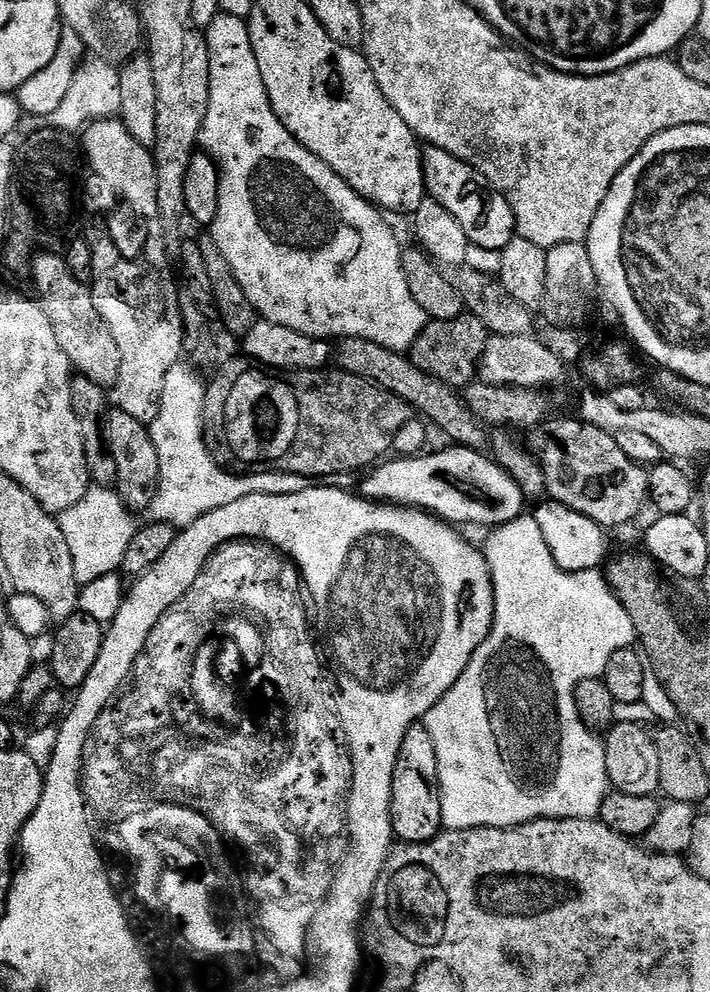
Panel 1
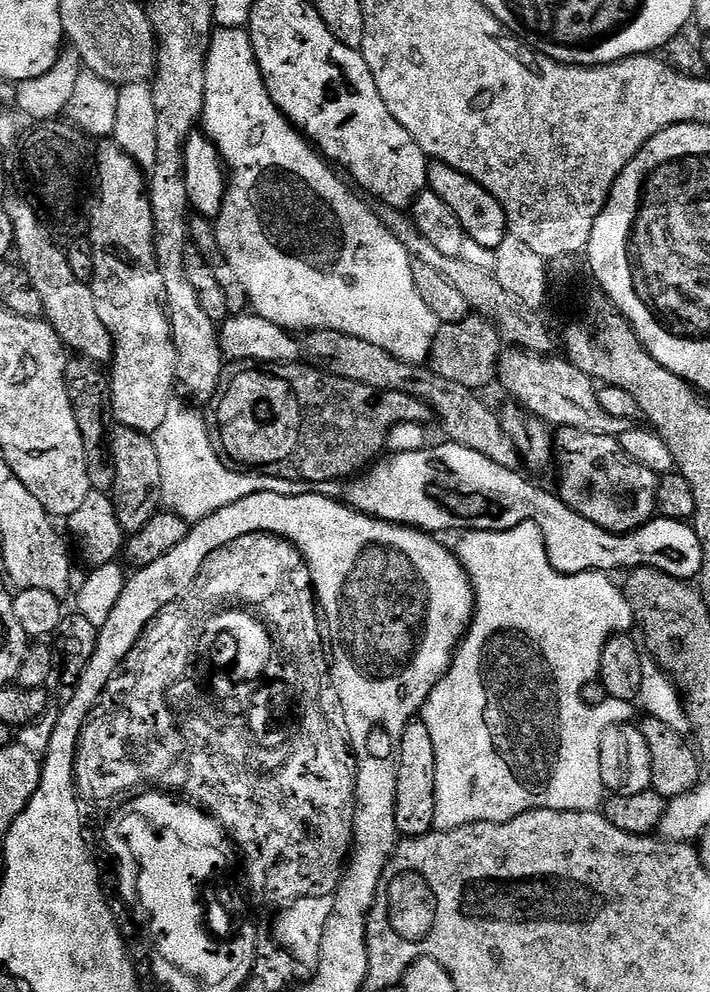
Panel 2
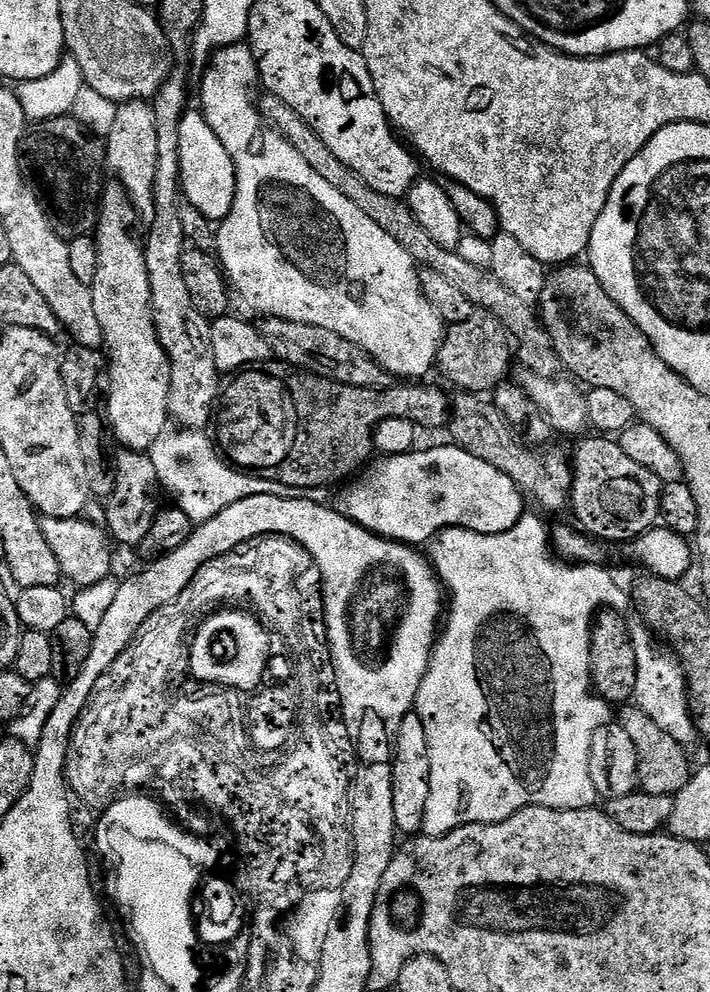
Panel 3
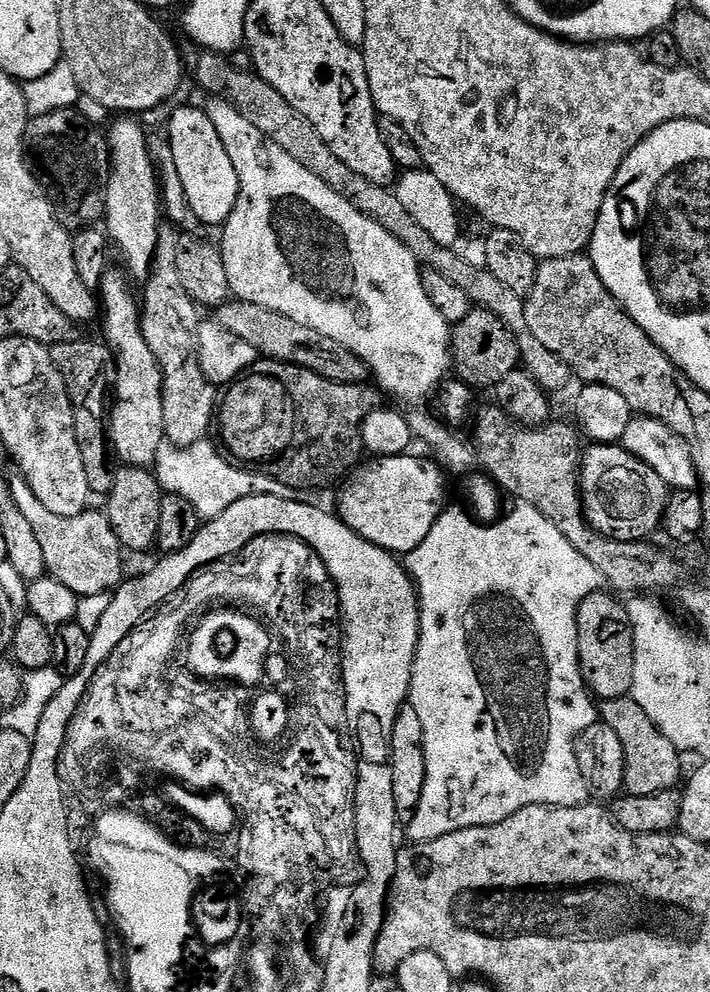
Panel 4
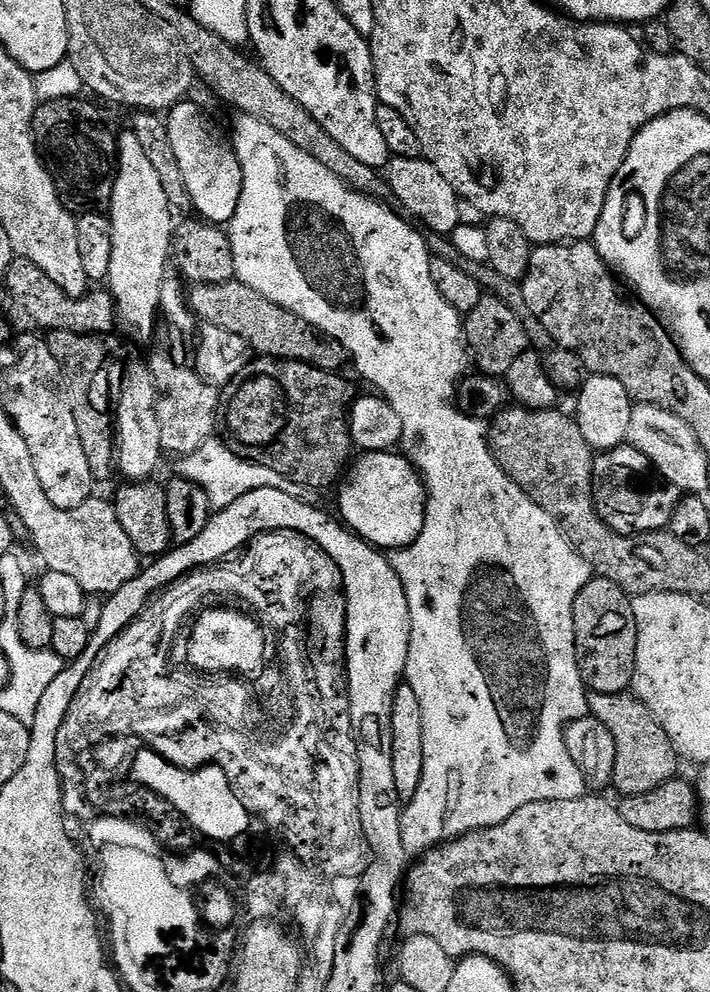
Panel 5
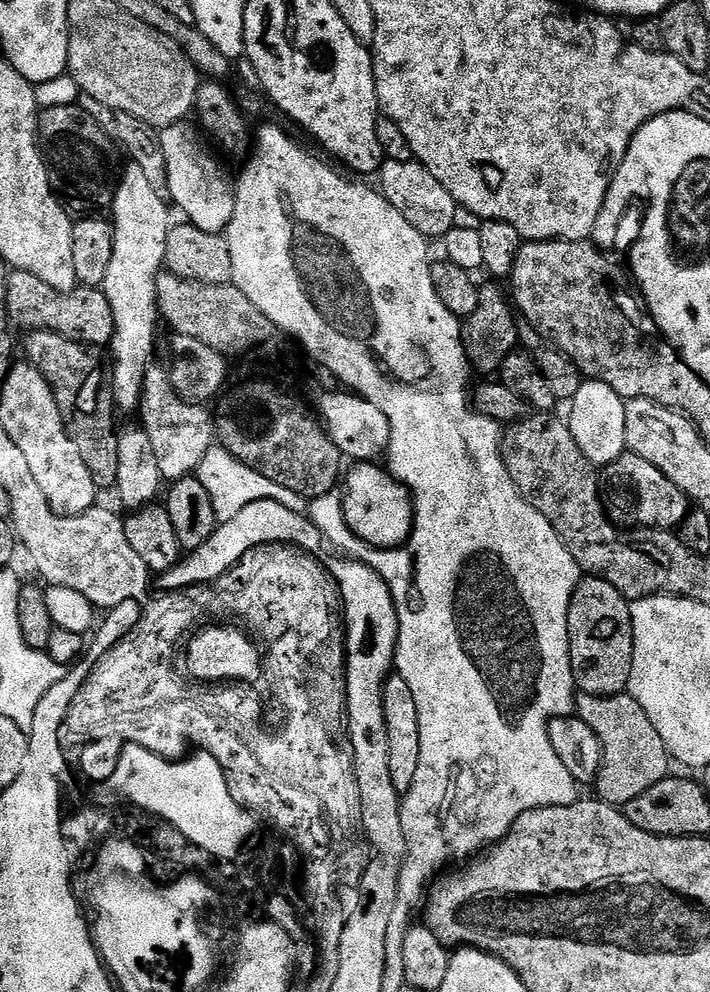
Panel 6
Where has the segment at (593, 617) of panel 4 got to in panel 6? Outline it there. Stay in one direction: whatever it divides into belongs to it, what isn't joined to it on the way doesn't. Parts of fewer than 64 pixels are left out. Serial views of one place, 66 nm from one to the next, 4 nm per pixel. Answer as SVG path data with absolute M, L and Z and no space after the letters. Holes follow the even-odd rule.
M585 575L572 595L568 611L570 662L577 689L586 696L619 696L627 693L634 658L634 630L630 601L610 582Z

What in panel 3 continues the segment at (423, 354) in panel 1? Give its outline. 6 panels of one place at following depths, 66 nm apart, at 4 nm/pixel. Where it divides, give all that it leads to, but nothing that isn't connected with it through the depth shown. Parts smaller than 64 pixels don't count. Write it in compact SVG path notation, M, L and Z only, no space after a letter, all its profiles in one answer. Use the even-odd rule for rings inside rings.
M474 310L466 322L451 325L444 333L440 353L436 355L436 368L456 390L488 394L505 383L513 371L514 341L504 323L494 314Z

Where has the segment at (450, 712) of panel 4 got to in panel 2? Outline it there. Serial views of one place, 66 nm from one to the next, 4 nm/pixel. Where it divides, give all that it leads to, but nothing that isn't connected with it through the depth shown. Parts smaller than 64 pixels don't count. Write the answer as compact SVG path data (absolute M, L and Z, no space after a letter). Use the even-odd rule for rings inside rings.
M519 524L501 532L468 530L461 536L464 537L461 538L460 545L455 545L454 551L460 557L460 565L468 572L472 590L476 593L476 612L472 616L472 622L464 634L464 639L455 650L452 665L444 677L432 687L432 693L429 694L428 701L424 703L422 709L426 730L430 730L430 738L434 741L436 813L432 827L438 832L449 832L474 822L510 822L510 818L518 818L518 814L526 814L539 808L559 812L597 811L606 799L600 766L602 734L615 724L633 723L637 719L637 709L629 701L611 698L600 704L588 704L582 698L582 686L599 677L604 643L612 636L627 633L628 627L630 629L633 627L634 617L630 610L630 602L625 598L621 585L612 581L615 579L611 575L603 572L583 572L567 576L554 570L554 566L550 566L548 551L536 524Z

